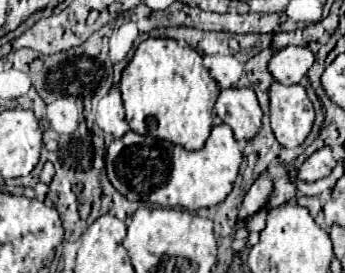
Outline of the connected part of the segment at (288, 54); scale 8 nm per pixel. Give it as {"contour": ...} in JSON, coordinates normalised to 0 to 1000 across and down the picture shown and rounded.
{"contour":[[[826,168],[791,198],[774,234],[786,278],[814,308],[867,308],[867,293],[901,249],[913,205],[884,168]]]}

